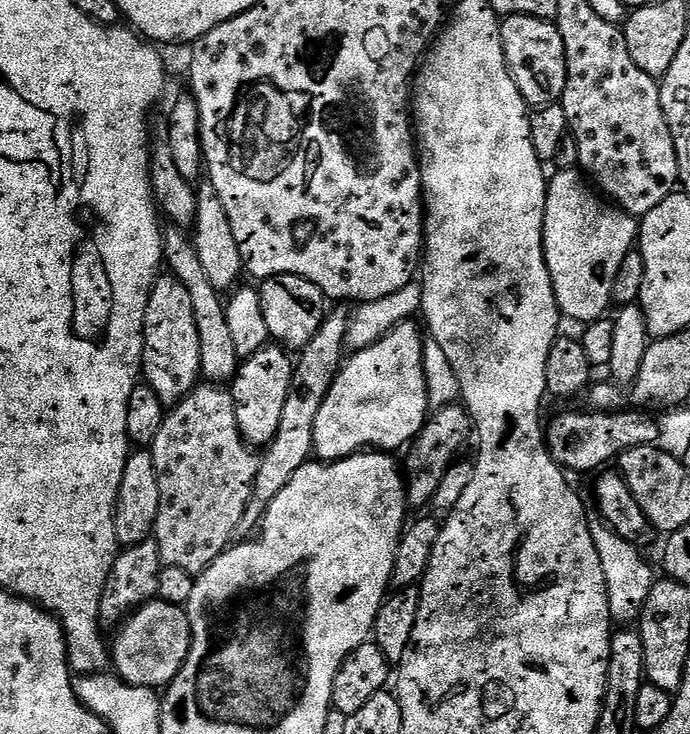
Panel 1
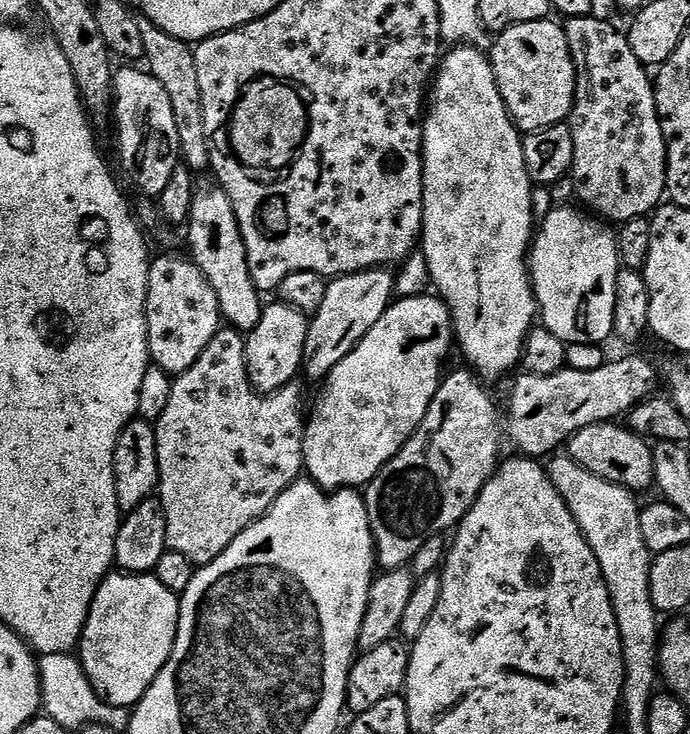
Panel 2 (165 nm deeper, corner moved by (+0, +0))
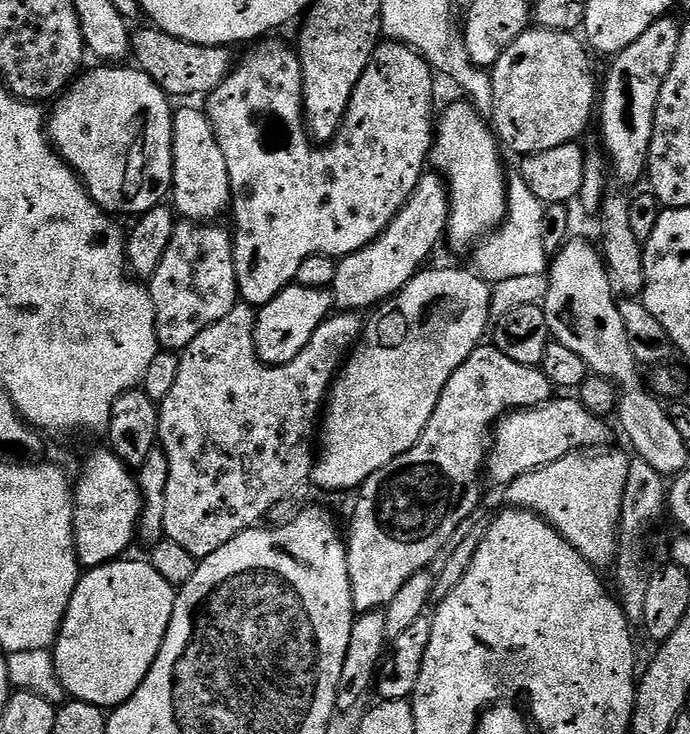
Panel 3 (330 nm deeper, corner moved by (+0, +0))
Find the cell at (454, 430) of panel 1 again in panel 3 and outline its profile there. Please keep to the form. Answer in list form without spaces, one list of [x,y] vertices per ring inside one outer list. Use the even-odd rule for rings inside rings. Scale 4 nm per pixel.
[[[491,346],[474,349],[466,362],[450,374],[438,398],[438,406],[434,406],[434,414],[430,414],[430,422],[426,422],[426,430],[422,430],[416,445],[406,450],[406,454],[394,458],[394,462],[382,466],[382,470],[370,474],[358,489],[360,497],[352,512],[352,529],[346,532],[352,606],[357,613],[387,608],[394,594],[398,594],[414,574],[431,569],[431,564],[435,565],[441,559],[450,541],[473,519],[472,511],[480,504],[480,476],[482,480],[490,433],[497,420],[521,408],[537,408],[553,396],[552,383],[539,366],[522,366],[522,362],[506,358],[502,350]]]

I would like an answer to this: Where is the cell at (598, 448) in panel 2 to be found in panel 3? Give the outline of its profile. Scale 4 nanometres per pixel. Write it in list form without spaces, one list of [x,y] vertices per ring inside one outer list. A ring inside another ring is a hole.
[[[553,398],[544,404],[539,404],[537,408],[521,408],[515,412],[510,412],[506,416],[500,417],[496,422],[494,431],[490,436],[490,447],[486,453],[486,476],[493,480],[499,486],[507,486],[510,482],[514,482],[514,478],[518,478],[526,472],[533,472],[535,468],[546,466],[550,462],[558,462],[558,458],[570,456],[579,453],[581,450],[588,450],[591,444],[600,444],[596,446],[604,446],[608,440],[608,428],[603,419],[594,414],[590,414],[590,410],[586,410],[586,406],[582,406],[579,399],[559,400]]]

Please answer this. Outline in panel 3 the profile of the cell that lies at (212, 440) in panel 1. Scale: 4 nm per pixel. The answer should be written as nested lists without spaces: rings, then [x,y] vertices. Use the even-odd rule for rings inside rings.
[[[237,302],[234,310],[230,314],[218,318],[214,326],[206,326],[190,346],[186,346],[183,352],[179,353],[180,365],[178,366],[178,378],[174,381],[174,386],[170,389],[170,394],[159,401],[160,421],[158,422],[159,447],[163,448],[166,458],[170,462],[170,474],[166,482],[166,518],[164,519],[165,537],[178,546],[184,547],[191,556],[195,556],[197,561],[206,559],[214,550],[222,550],[226,542],[230,542],[238,534],[242,534],[248,528],[255,528],[261,523],[260,520],[275,504],[280,504],[295,488],[300,488],[305,483],[309,483],[314,463],[314,441],[318,436],[318,421],[322,416],[322,409],[326,403],[328,389],[332,386],[332,381],[336,379],[350,349],[359,341],[364,334],[365,317],[355,312],[340,312],[329,315],[327,320],[323,320],[314,330],[310,342],[294,358],[285,364],[263,364],[260,355],[256,352],[256,312],[253,305]]]

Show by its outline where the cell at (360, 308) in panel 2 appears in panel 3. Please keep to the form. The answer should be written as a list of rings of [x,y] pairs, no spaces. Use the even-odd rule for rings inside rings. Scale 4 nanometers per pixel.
[[[425,174],[402,210],[374,242],[337,263],[331,294],[340,312],[375,309],[401,292],[429,263],[428,255],[445,239],[448,229],[448,185],[439,174]],[[425,263],[425,264],[424,264]]]

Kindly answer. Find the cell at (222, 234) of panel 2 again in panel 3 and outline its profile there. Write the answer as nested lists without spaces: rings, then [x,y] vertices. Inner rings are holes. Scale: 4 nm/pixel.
[[[196,108],[175,109],[172,117],[172,191],[170,204],[177,217],[188,222],[216,222],[232,203],[230,174],[226,170],[226,158],[207,111]]]

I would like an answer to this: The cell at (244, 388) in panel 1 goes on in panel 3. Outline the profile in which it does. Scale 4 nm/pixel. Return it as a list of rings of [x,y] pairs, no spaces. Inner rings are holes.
[[[293,283],[278,293],[270,303],[256,312],[256,352],[263,364],[285,364],[294,358],[310,342],[314,330],[333,311],[331,291],[322,288],[304,288]]]

